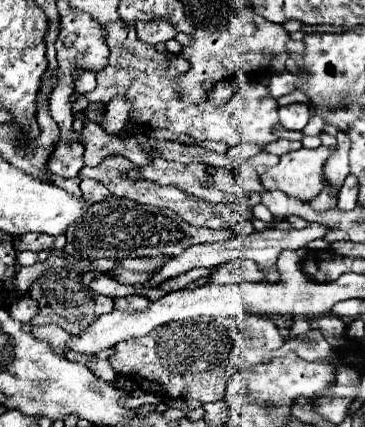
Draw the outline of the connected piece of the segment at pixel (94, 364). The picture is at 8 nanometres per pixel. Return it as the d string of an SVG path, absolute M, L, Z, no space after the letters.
M68 351L68 353L66 353L66 359L84 363L88 369L92 369L92 373L94 373L98 379L102 379L102 381L106 381L106 383L114 383L114 381L116 381L116 373L114 373L114 369L110 367L108 361L102 361L102 359L98 359L98 357L78 355L78 353L74 353L74 351Z

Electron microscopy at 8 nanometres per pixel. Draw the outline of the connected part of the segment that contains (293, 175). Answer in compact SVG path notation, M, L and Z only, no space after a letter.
M298 149L280 157L280 163L260 175L264 189L280 189L300 201L312 201L322 189L322 165L332 149Z

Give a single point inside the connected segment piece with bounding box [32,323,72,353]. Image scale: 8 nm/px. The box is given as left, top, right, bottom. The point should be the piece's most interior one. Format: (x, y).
(52, 334)

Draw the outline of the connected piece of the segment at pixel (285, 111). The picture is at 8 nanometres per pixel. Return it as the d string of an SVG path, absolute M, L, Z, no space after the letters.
M294 103L294 105L286 105L278 109L280 115L280 123L290 129L290 131L302 131L310 119L310 111L308 105L304 103Z

